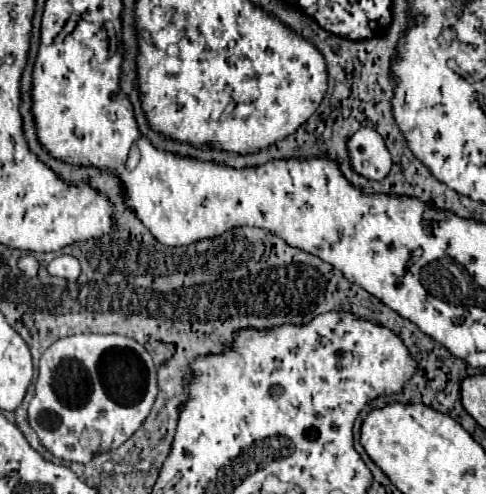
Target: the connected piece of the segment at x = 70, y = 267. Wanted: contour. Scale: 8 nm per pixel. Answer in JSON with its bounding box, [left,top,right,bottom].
[47,255,79,281]

